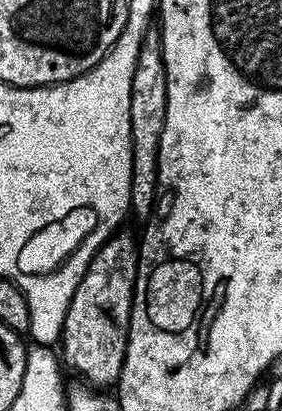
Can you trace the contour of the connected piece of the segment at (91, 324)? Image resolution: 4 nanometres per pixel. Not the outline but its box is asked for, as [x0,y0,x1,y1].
[59,230,138,386]

